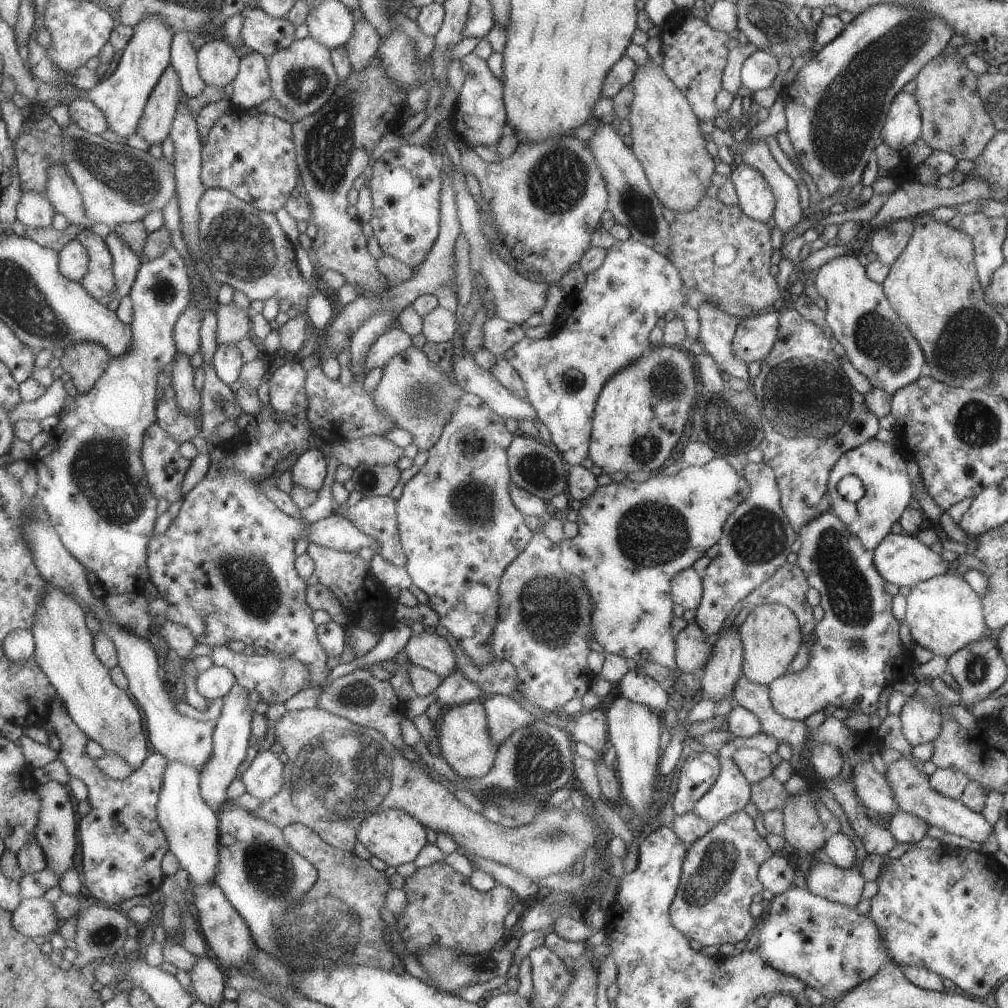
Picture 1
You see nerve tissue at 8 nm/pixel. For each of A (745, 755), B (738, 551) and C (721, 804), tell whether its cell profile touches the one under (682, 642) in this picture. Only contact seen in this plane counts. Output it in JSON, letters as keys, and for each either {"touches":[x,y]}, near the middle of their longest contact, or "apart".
{"A":"apart","B":{"touches":[702,631]},"C":"apart"}

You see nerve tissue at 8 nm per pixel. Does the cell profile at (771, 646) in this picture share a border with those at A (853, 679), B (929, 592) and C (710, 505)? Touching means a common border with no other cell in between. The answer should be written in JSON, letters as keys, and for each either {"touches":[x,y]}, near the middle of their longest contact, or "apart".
{"A":{"touches":[774,678]},"B":"apart","C":"apart"}

